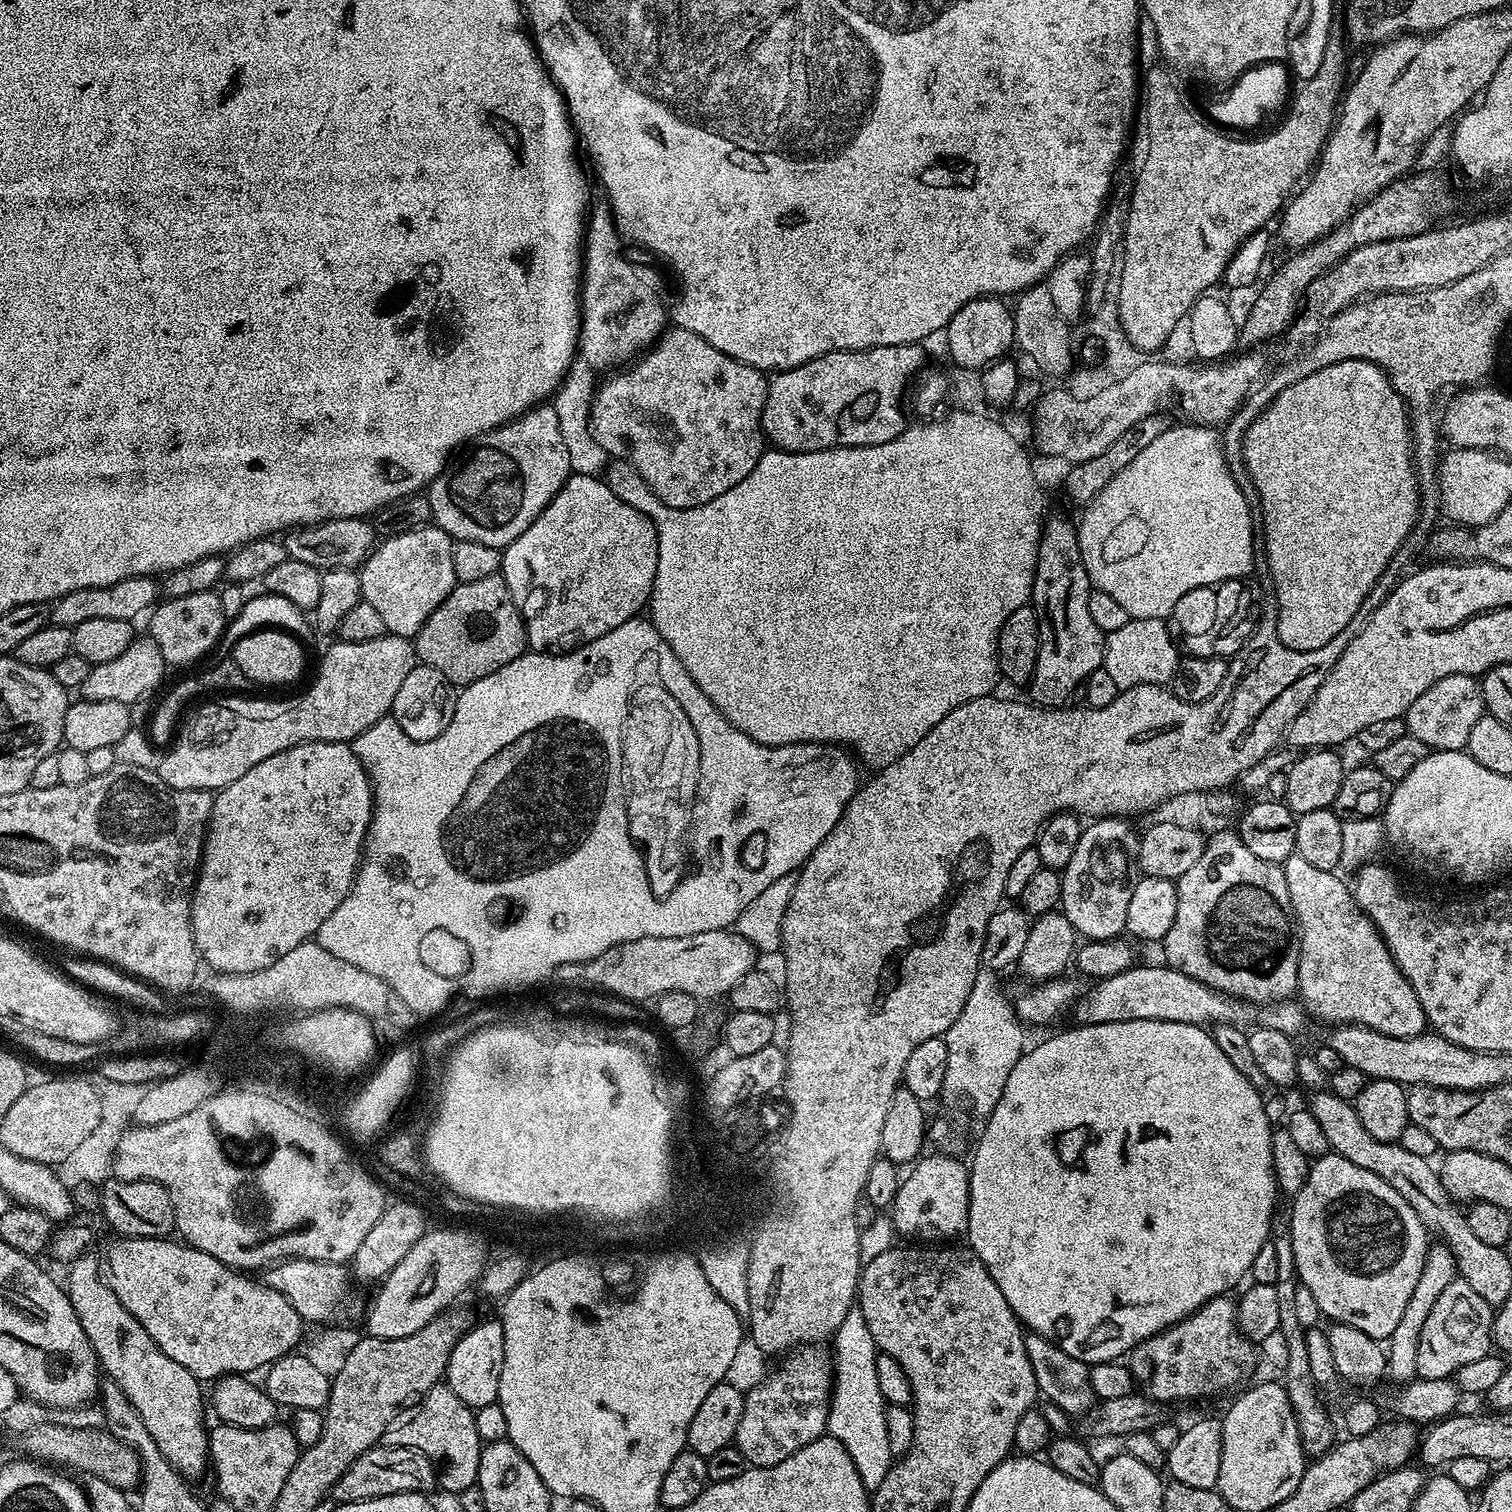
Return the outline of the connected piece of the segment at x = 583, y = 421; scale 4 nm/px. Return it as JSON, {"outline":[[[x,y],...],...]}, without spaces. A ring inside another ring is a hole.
{"outline":[[[582,358],[572,361],[568,373],[551,397],[554,414],[558,414],[558,430],[562,430],[562,443],[566,445],[566,454],[570,454],[570,466],[577,476],[599,477],[610,463],[610,457],[592,433],[592,399],[598,387],[597,369],[591,368]]]}

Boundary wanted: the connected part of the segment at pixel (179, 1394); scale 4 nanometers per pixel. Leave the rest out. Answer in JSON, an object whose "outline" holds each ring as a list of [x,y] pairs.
{"outline":[[[85,1254],[67,1265],[68,1284],[66,1291],[74,1306],[74,1314],[78,1314],[78,1322],[82,1322],[82,1330],[86,1330],[86,1338],[100,1363],[103,1375],[113,1380],[138,1410],[142,1418],[142,1426],[154,1438],[158,1450],[166,1458],[166,1462],[180,1473],[185,1480],[195,1482],[203,1472],[210,1468],[208,1454],[209,1429],[204,1428],[204,1412],[206,1416],[206,1400],[200,1397],[201,1381],[186,1370],[186,1366],[178,1366],[174,1358],[162,1354],[162,1350],[142,1330],[142,1326],[118,1302],[118,1294],[110,1290],[110,1286],[100,1274],[100,1262],[95,1255]]]}

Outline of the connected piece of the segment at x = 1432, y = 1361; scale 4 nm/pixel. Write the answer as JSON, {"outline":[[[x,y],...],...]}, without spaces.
{"outline":[[[1458,1278],[1442,1290],[1426,1326],[1422,1326],[1422,1338],[1418,1338],[1418,1370],[1421,1380],[1447,1380],[1455,1377],[1456,1371],[1466,1362],[1478,1362],[1478,1358],[1493,1351],[1492,1318],[1493,1305],[1480,1297],[1463,1278]]]}

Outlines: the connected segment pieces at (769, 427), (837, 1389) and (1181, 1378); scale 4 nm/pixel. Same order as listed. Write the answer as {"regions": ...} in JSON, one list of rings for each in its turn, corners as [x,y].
{"regions":[[[[919,343],[899,344],[898,346],[878,346],[877,348],[866,348],[862,352],[834,351],[825,356],[814,358],[802,366],[794,366],[785,370],[785,372],[775,373],[768,382],[768,393],[766,394],[766,402],[762,410],[762,418],[760,419],[760,428],[764,431],[767,443],[775,446],[782,452],[817,452],[818,450],[826,450],[827,448],[881,444],[882,442],[890,442],[894,438],[898,438],[898,434],[903,432],[906,427],[904,408],[900,405],[904,400],[904,387],[907,386],[908,379],[910,379],[910,384],[913,377],[925,367],[924,347],[925,345],[923,343]]],[[[859,1310],[849,1312],[848,1317],[842,1322],[838,1333],[839,1340],[840,1360],[838,1356],[838,1371],[834,1376],[834,1423],[831,1425],[830,1434],[838,1442],[842,1442],[842,1446],[846,1446],[846,1454],[850,1454],[864,1487],[875,1490],[882,1478],[886,1478],[886,1474],[892,1469],[894,1457],[890,1450],[890,1438],[886,1434],[886,1403],[882,1391],[878,1388],[875,1366],[878,1349],[870,1334],[870,1326],[866,1326],[866,1318],[862,1318]]],[[[1227,1295],[1215,1296],[1210,1302],[1190,1314],[1186,1319],[1171,1324],[1164,1332],[1146,1338],[1137,1348],[1132,1349],[1127,1357],[1128,1369],[1132,1372],[1135,1387],[1150,1400],[1161,1406],[1176,1404],[1179,1400],[1208,1400],[1211,1396],[1220,1396],[1231,1390],[1235,1384],[1243,1385],[1248,1371],[1258,1360],[1258,1348],[1240,1330],[1240,1322],[1236,1319],[1237,1301]]]]}

